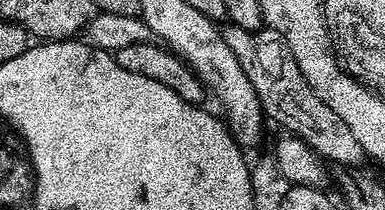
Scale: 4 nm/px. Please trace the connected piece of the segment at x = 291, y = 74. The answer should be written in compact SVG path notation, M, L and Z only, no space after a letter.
M229 24L223 33L227 48L235 52L235 60L239 60L243 72L247 72L247 80L251 80L251 88L255 88L261 109L270 123L278 122L285 129L282 131L302 138L326 163L338 162L336 165L341 168L357 168L361 161L366 161L365 149L355 140L351 128L315 96L314 87L305 83L303 72L299 72L299 62L279 32L268 28L248 30Z

